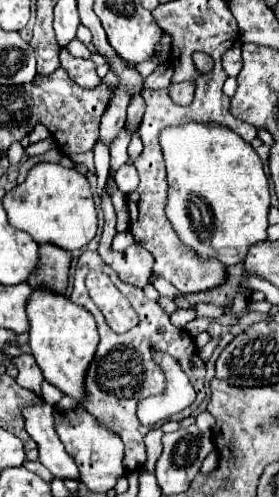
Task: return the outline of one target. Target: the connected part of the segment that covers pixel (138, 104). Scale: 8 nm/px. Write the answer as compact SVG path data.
M135 94L127 108L127 119L125 128L135 131L141 123L142 117L145 112L145 102L140 94Z

